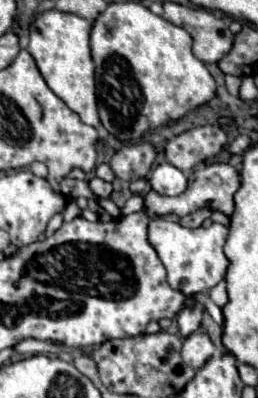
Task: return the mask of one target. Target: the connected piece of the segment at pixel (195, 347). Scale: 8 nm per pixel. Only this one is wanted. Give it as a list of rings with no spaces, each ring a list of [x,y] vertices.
[[[194,332],[188,338],[184,338],[182,346],[182,360],[192,366],[194,370],[202,368],[214,354],[214,344],[210,342],[208,334],[204,332]]]

